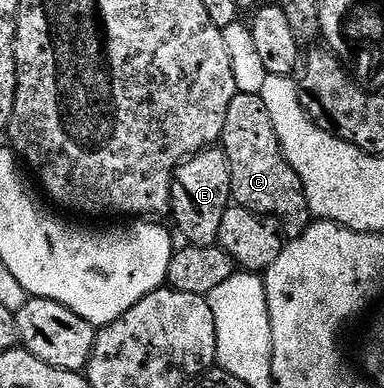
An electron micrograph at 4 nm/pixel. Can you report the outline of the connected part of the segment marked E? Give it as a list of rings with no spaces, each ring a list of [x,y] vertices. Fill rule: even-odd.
[[[202,149],[189,160],[182,161],[173,170],[171,218],[177,224],[176,232],[181,232],[186,237],[184,240],[191,245],[217,245],[219,223],[223,223],[223,215],[229,210],[232,192],[229,164],[224,149]]]

